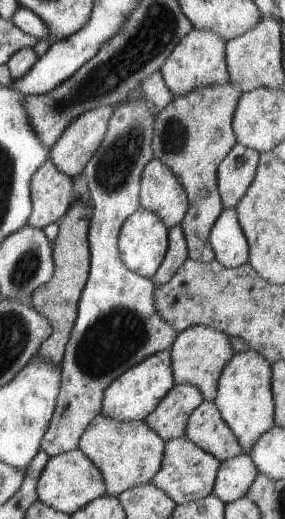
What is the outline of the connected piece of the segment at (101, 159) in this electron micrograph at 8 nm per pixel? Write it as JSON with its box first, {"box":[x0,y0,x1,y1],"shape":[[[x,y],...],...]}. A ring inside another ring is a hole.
{"box":[40,102,178,457],"shape":[[[125,102],[116,106],[108,121],[106,137],[82,173],[90,191],[92,207],[94,207],[88,233],[91,261],[88,281],[82,291],[80,301],[78,301],[76,323],[74,323],[74,329],[72,329],[61,363],[61,387],[56,408],[48,431],[40,441],[41,451],[50,457],[77,449],[84,431],[102,411],[102,399],[104,399],[106,388],[109,388],[130,367],[142,363],[142,359],[146,359],[162,349],[172,347],[178,338],[176,331],[158,317],[158,311],[153,304],[154,284],[151,279],[130,271],[120,260],[120,251],[118,251],[118,235],[120,235],[122,225],[138,207],[141,207],[142,173],[150,159],[153,159],[151,147],[153,121],[154,111],[146,103]]]}

